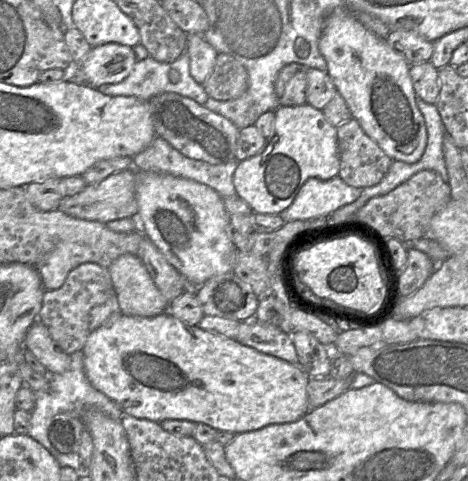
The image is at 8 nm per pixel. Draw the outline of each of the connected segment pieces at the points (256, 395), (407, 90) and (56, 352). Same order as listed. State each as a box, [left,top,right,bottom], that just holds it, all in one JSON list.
[[81,311,310,434],[319,6,427,163],[23,321,71,375]]

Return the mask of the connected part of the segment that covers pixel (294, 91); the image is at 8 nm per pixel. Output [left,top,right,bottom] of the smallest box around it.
[275,63,308,106]

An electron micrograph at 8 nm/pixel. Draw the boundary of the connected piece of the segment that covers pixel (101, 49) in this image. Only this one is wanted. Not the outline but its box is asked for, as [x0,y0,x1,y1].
[79,43,136,88]

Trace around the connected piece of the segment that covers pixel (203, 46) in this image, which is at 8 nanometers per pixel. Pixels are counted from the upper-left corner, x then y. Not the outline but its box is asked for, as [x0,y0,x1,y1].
[187,33,218,85]

